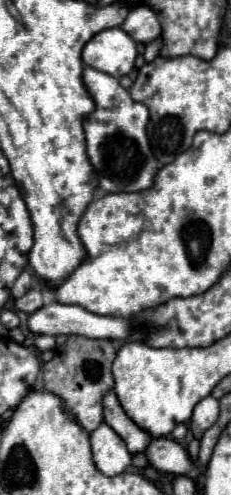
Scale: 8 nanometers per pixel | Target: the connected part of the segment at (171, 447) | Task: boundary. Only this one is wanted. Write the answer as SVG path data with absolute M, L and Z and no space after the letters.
M166 437L152 439L146 449L146 457L150 465L162 473L184 475L190 479L202 475L202 469L190 459L186 449L174 439L166 439Z

